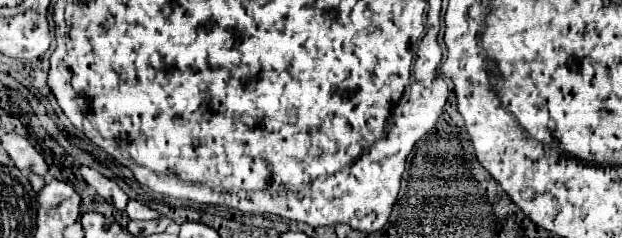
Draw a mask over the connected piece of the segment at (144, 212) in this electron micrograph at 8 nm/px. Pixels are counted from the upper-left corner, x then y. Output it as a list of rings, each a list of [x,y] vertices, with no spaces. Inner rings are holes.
[[[128,201],[128,207],[126,207],[126,213],[130,219],[140,219],[140,221],[146,221],[146,219],[158,219],[160,213],[138,203],[138,201]]]

